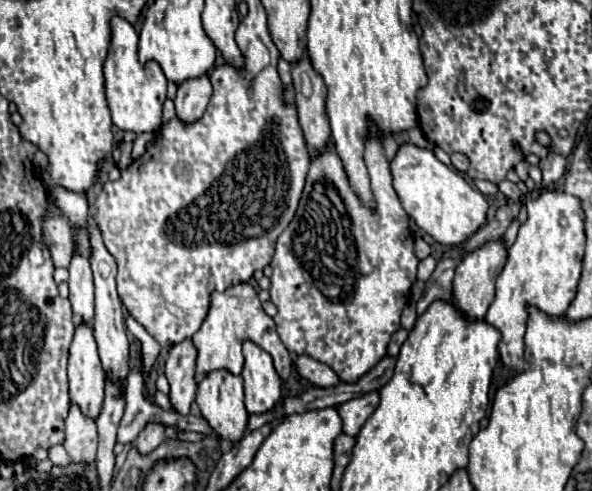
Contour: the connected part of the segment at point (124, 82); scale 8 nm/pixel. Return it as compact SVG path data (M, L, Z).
M123 17L111 19L111 47L103 67L105 73L105 89L107 103L113 115L113 123L121 131L157 131L161 125L161 107L167 97L167 79L155 61L147 61L145 65L137 59L137 33L133 25Z

